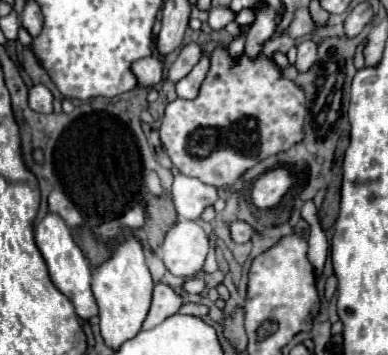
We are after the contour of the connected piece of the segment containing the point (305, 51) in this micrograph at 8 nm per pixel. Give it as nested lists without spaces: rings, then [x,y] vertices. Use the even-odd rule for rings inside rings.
[[[309,39],[309,41],[303,41],[303,43],[297,45],[297,63],[295,63],[295,67],[299,71],[307,71],[315,63],[315,59],[317,59],[317,45],[315,45],[315,41]]]

